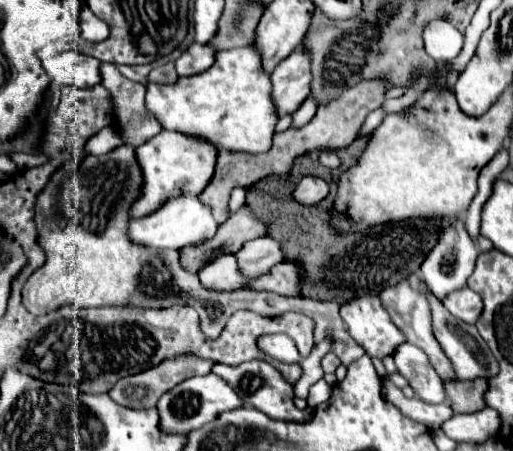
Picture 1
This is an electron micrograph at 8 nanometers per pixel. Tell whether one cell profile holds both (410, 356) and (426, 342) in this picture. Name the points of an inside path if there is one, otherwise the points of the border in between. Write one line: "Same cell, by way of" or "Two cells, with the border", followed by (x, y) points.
Two cells, with the border (406, 343), (415, 345), (426, 353), (427, 358), (443, 382)

